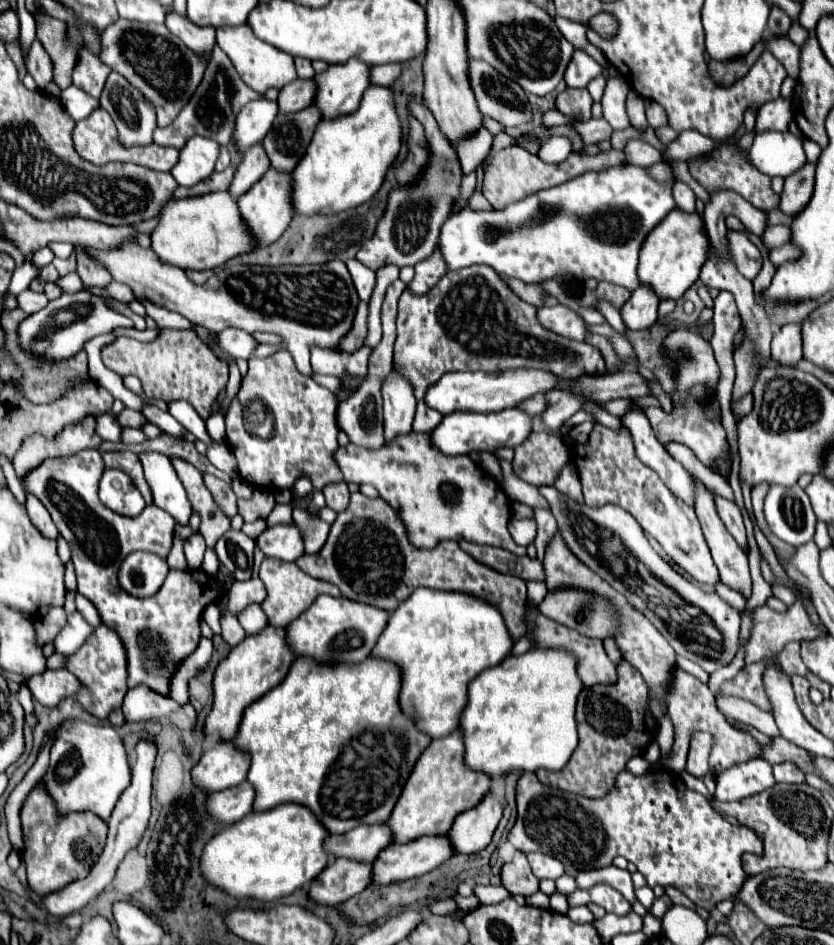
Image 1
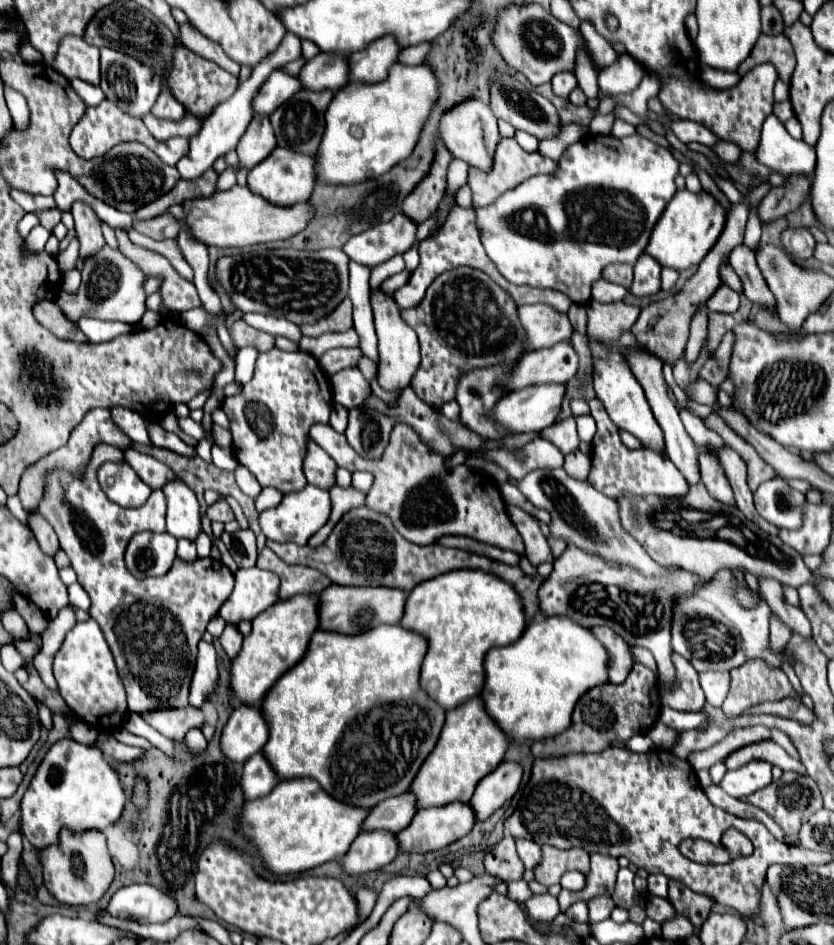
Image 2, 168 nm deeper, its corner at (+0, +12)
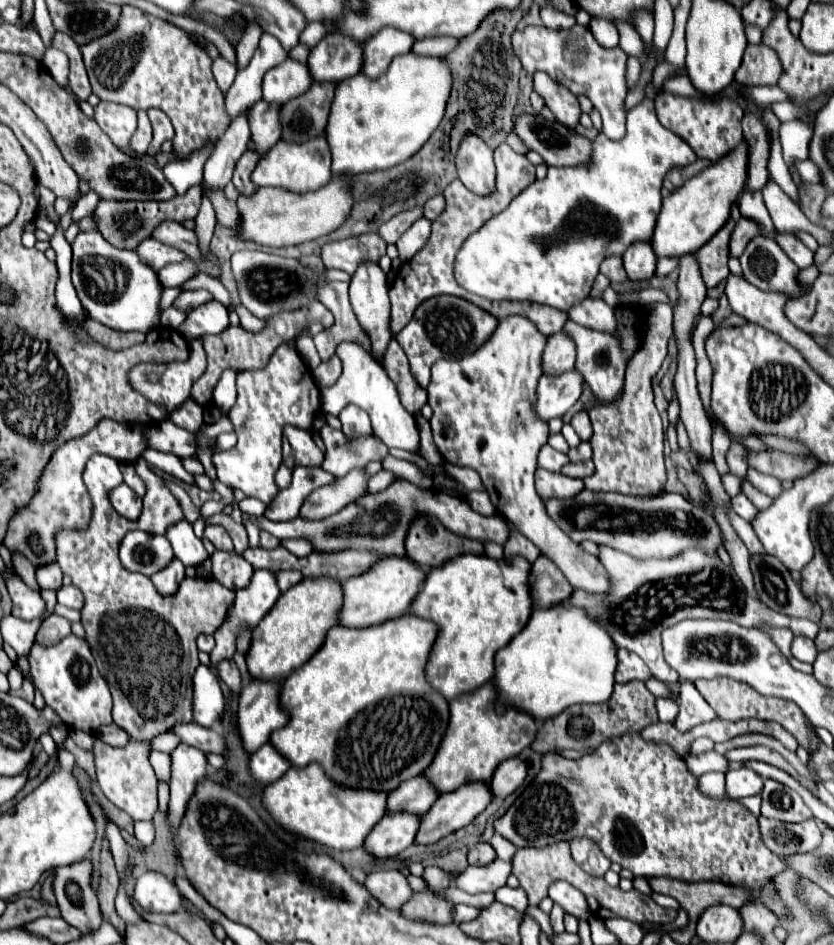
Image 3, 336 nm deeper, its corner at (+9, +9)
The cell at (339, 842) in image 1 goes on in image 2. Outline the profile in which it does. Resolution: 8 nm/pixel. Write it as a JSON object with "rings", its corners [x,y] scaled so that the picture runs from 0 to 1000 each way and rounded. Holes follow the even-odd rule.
{"rings":[[[492,838],[480,840],[477,844],[465,844],[463,849],[453,849],[448,857],[441,859],[439,868],[434,870],[434,878],[463,878],[477,880],[484,878],[499,861],[499,847]],[[482,847],[489,847],[489,855],[482,859]]]}

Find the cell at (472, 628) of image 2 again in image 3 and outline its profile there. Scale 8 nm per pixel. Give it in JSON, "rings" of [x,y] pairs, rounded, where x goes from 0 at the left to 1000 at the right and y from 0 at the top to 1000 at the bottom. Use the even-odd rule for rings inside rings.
{"rings":[[[553,587],[514,604],[505,628],[498,632],[493,640],[493,649],[507,655],[517,655],[526,661],[526,674],[517,687],[512,702],[512,719],[529,735],[534,735],[536,742],[589,721],[594,714],[594,702],[591,702],[594,691],[625,668],[625,651],[627,651],[627,663],[632,661],[639,647],[639,636],[634,625],[637,600],[638,597],[624,588],[613,593],[603,590],[594,594],[584,587]]]}

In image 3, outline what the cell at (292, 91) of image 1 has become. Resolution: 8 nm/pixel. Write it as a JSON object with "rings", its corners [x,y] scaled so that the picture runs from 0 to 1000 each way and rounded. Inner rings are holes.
{"rings":[[[406,33],[392,35],[373,52],[368,69],[378,86],[411,86],[423,81],[435,71],[433,46]]]}

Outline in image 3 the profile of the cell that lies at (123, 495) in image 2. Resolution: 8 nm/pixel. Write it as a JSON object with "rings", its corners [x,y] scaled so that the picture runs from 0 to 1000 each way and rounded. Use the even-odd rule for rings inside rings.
{"rings":[[[150,511],[143,513],[143,515],[138,515],[131,526],[133,526],[133,534],[138,537],[138,541],[143,545],[147,545],[147,547],[152,547],[157,551],[167,549],[169,539],[171,539],[169,537],[169,526],[164,526]]]}

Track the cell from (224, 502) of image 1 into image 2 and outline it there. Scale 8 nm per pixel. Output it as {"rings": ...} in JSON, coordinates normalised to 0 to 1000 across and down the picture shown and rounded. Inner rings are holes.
{"rings":[[[264,525],[257,533],[252,533],[249,535],[249,540],[247,540],[247,546],[257,552],[257,550],[264,550],[264,552],[276,552],[276,550],[281,550],[281,542],[278,542],[278,538],[273,535],[273,531],[271,531],[271,527],[269,525]]]}

